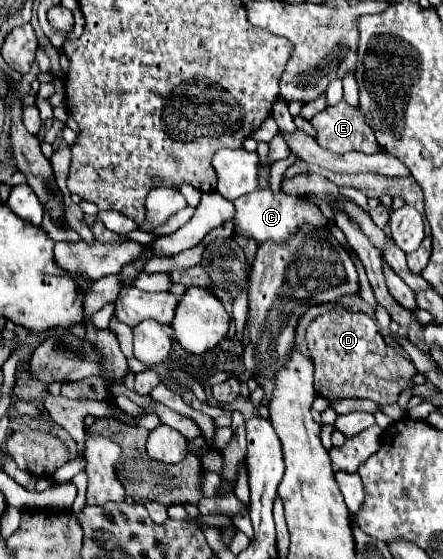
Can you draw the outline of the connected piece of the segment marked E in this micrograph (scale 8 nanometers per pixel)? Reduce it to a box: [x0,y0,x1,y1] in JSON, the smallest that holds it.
[311,101,383,153]

